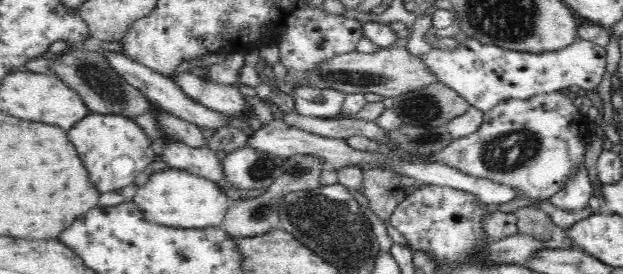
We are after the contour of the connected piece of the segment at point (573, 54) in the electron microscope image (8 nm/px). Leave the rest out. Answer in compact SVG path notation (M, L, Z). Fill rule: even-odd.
M468 38L454 51L432 48L429 54L421 58L439 81L453 89L472 107L484 112L505 100L529 99L543 93L559 92L571 85L578 85L585 92L597 91L606 67L606 49L593 41L580 39L564 49L528 53L486 45Z

